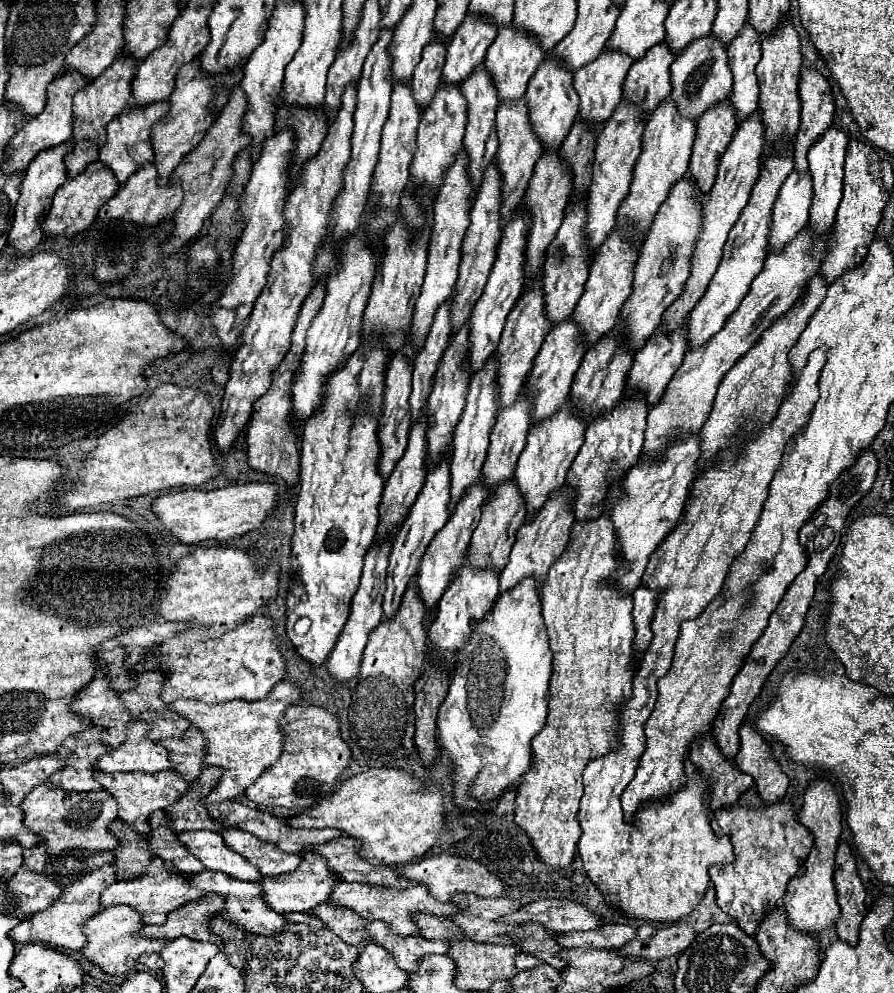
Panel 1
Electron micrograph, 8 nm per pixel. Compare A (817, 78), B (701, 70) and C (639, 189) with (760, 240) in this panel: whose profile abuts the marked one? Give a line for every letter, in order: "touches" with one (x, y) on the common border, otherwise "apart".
A: touches (793, 155)
B: apart
C: apart

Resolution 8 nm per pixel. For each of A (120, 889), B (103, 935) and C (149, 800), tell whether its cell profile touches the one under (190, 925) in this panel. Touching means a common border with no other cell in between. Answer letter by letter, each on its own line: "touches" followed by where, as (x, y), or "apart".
A: touches (177, 909)
B: touches (152, 937)
C: apart

